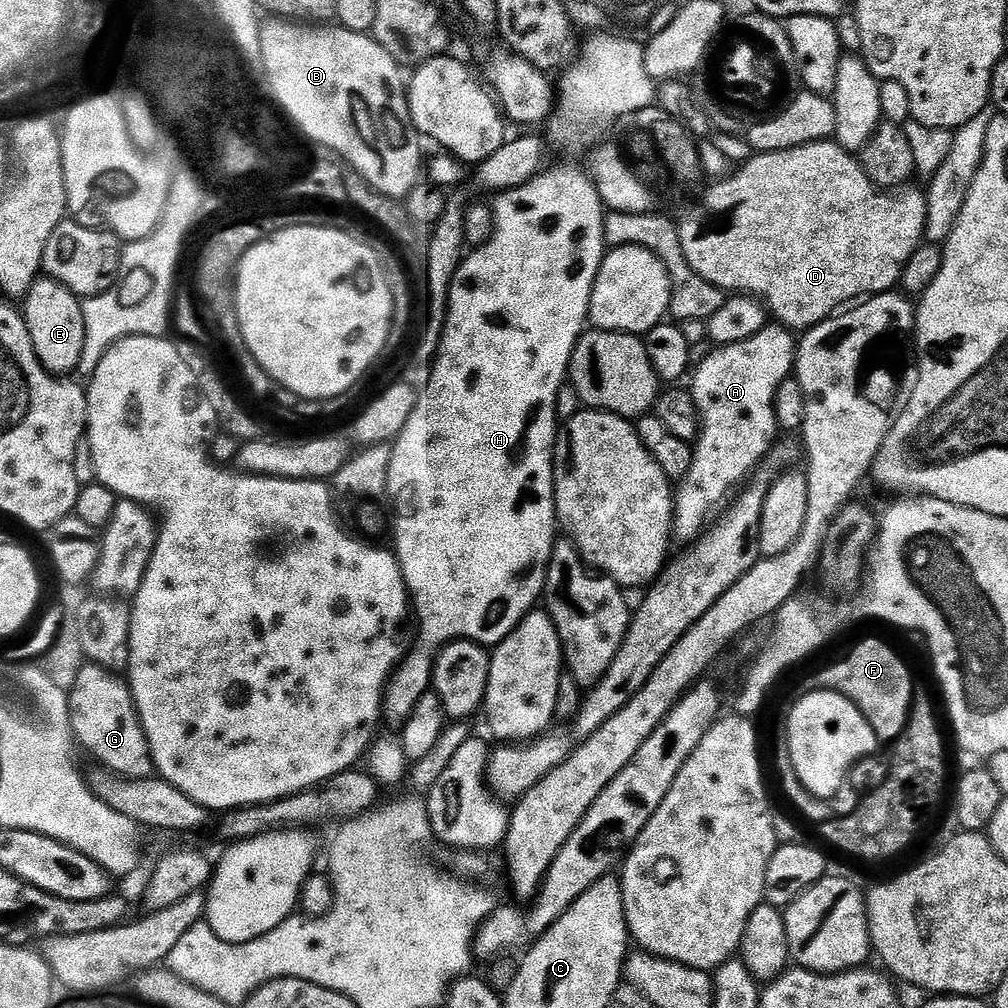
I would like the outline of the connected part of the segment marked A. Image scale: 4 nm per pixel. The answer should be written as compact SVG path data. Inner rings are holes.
M772 322L762 330L758 330L758 334L754 334L742 342L713 347L711 349L713 352L700 365L698 365L699 363L695 365L690 376L690 381L692 380L690 391L692 402L696 405L698 435L692 448L692 461L688 467L688 474L679 477L674 488L675 539L688 540L687 542L699 540L705 529L709 527L713 517L725 507L729 497L745 483L743 480L755 470L756 463L763 456L765 459L769 455L770 449L777 439L777 437L775 438L776 432L778 433L776 387L793 375L797 343L797 337L789 329Z

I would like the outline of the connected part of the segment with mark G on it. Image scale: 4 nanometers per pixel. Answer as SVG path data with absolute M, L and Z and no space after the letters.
M88 662L66 692L66 719L75 743L97 760L97 765L129 780L142 780L154 772L148 739L140 725L132 691L119 675Z

